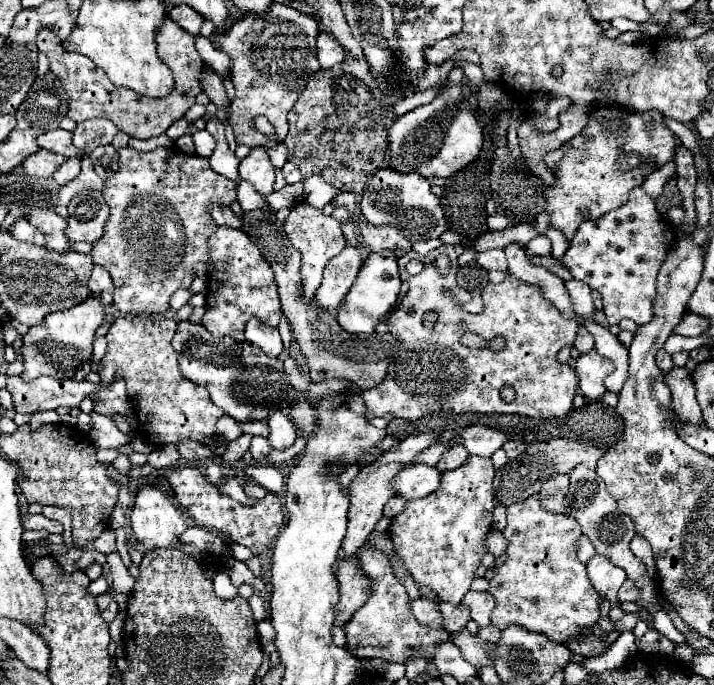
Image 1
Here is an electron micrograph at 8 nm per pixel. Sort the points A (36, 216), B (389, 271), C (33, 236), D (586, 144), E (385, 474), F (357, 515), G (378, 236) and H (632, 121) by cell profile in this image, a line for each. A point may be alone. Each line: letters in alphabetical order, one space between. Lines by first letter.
A
B
C
D H
E F
G

